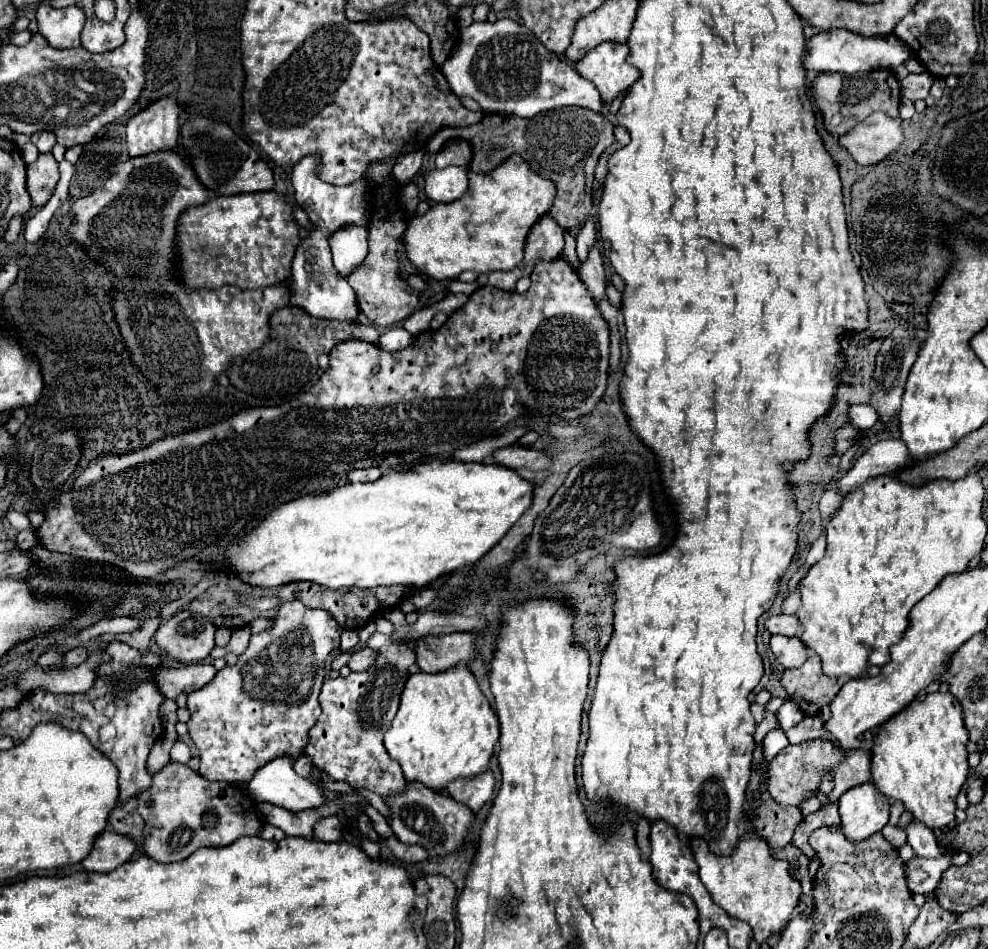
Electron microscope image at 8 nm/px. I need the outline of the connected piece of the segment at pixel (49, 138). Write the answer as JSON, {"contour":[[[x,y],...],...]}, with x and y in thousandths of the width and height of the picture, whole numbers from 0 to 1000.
{"contour":[[[43,137],[32,141],[32,152],[38,156],[38,160],[51,160],[57,152],[57,143],[51,137]]]}

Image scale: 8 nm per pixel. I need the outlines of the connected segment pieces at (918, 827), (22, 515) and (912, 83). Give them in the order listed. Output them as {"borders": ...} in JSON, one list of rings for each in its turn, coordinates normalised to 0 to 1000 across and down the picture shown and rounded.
{"borders":[[[[921,864],[915,872],[917,881],[919,881],[919,889],[925,894],[925,898],[929,902],[935,902],[935,904],[951,904],[957,896],[955,891],[951,891],[947,887],[947,881],[941,872],[935,872],[931,866],[927,864]]],[[[8,537],[8,540],[6,540],[6,546],[8,546],[8,550],[12,552],[12,556],[14,556],[14,558],[18,558],[18,561],[22,561],[22,558],[26,558],[26,556],[30,554],[30,548],[28,548],[26,540]]],[[[935,76],[935,78],[919,78],[915,84],[911,84],[911,89],[913,89],[913,101],[925,105],[923,101],[919,101],[919,95],[925,95],[925,93],[937,93],[937,95],[941,97],[943,86],[945,86],[945,82],[943,82],[941,76]]]]}

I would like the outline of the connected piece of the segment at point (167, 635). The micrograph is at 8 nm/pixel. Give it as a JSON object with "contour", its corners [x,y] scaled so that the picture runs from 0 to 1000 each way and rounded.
{"contour":[[[184,643],[162,658],[156,677],[166,689],[194,700],[204,698],[217,683],[217,664],[217,658],[209,649]]]}

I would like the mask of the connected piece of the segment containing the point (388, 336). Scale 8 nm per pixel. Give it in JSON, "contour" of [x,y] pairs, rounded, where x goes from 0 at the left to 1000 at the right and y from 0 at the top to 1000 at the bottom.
{"contour":[[[391,348],[385,358],[383,365],[393,369],[393,371],[401,371],[401,369],[409,369],[411,365],[415,365],[419,358],[419,354],[411,348]]]}

